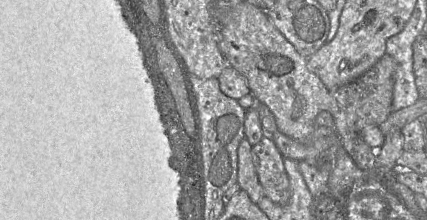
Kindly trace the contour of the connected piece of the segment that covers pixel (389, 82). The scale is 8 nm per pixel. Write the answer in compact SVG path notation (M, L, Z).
M385 53L376 64L356 80L336 90L330 90L346 113L349 126L360 133L365 127L379 126L392 113L393 89L397 78L397 62Z

